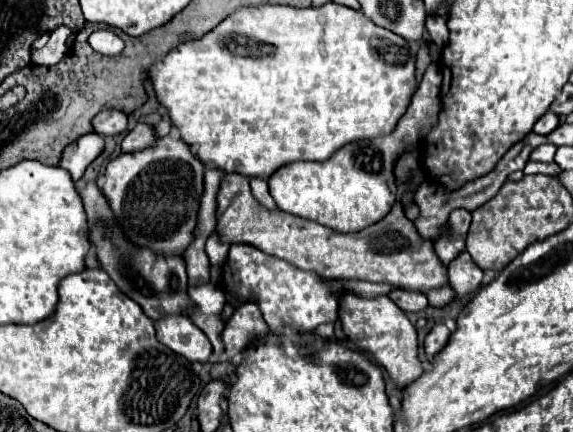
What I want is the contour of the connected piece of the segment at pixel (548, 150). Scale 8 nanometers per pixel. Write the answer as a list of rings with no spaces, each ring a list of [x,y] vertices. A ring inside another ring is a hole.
[[[541,144],[529,154],[529,160],[533,160],[533,162],[553,162],[555,150],[557,150],[557,146],[553,146],[553,144]]]

